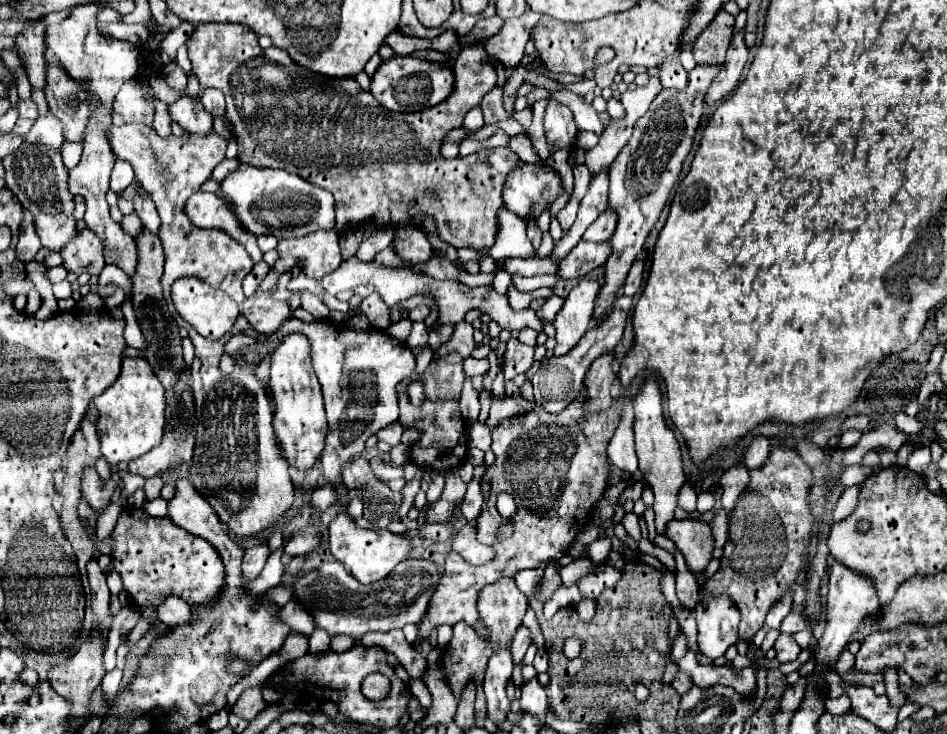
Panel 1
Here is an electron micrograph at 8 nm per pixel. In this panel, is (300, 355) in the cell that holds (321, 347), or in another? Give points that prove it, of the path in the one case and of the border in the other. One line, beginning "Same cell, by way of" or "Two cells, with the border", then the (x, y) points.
Two cells, with the border (271, 356), (283, 336), (296, 332), (303, 333), (308, 337), (311, 345), (313, 368), (318, 376), (323, 393), (328, 430)

